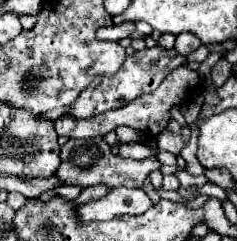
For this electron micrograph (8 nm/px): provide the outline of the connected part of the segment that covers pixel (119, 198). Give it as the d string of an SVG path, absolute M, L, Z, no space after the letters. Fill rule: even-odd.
M116 187L110 189L102 199L82 203L76 213L82 223L92 221L110 221L112 217L120 215L142 215L152 207L150 197L142 189L128 189Z

